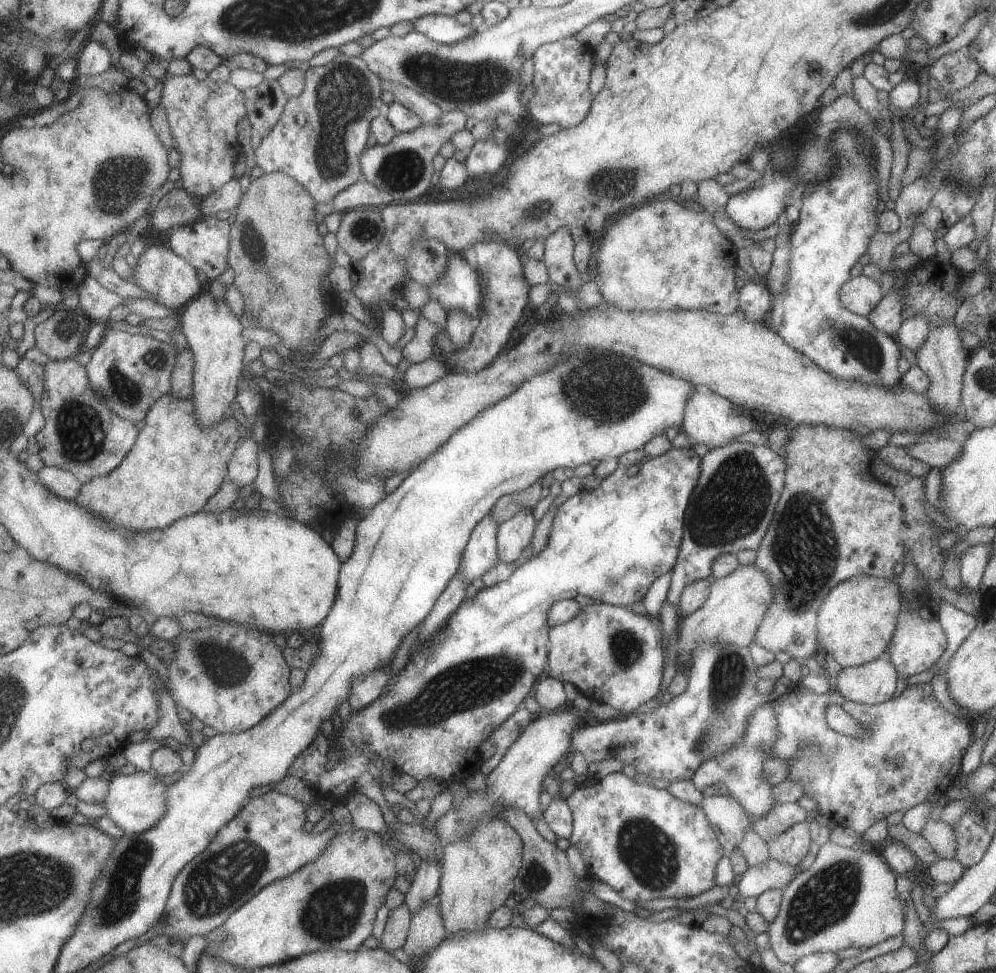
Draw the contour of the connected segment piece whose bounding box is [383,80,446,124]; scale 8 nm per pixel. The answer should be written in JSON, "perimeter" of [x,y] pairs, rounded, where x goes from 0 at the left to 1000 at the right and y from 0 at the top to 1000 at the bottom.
{"perimeter":[[[385,82],[385,91],[394,96],[399,106],[404,106],[416,117],[419,117],[424,122],[425,127],[439,127],[448,118],[448,115],[437,105],[433,105],[431,101],[413,92],[413,90],[409,90],[409,88],[405,89]]]}

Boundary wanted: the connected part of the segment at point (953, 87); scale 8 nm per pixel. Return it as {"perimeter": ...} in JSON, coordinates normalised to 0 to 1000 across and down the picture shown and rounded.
{"perimeter":[[[967,50],[947,55],[936,64],[932,70],[933,79],[943,85],[944,90],[959,95],[973,88],[979,78],[983,76],[983,68],[971,57]]]}

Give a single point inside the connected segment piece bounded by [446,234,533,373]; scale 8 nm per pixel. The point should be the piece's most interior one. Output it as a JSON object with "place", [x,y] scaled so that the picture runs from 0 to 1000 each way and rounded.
{"place":[508,300]}

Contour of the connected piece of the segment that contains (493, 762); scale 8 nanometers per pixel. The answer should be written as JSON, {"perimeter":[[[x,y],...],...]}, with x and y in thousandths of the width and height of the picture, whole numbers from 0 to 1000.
{"perimeter":[[[523,728],[515,734],[508,742],[505,742],[495,754],[493,761],[497,765],[497,775],[488,783],[485,784],[483,792],[491,798],[493,793],[505,782],[507,775],[511,769],[517,765],[517,761],[521,758],[521,754],[525,754],[525,748],[536,740],[537,736],[528,729]]]}

